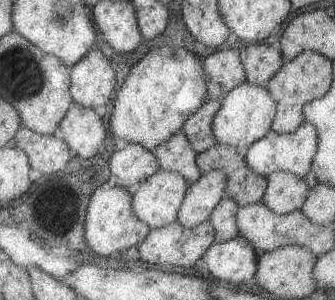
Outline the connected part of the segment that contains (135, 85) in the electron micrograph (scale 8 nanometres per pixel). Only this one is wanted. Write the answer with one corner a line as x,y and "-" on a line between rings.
170,45
162,49
152,49
146,57
143,57
134,69
130,71
121,88
116,92
113,109
109,111
109,127
112,129
112,137
125,139
128,142
141,143
152,153
156,149
172,139
172,136
184,130
190,138
198,153
208,151
216,145
218,139
214,135
214,123
216,114
223,106
223,100
214,99
209,95
209,79
204,62
198,55
184,47

